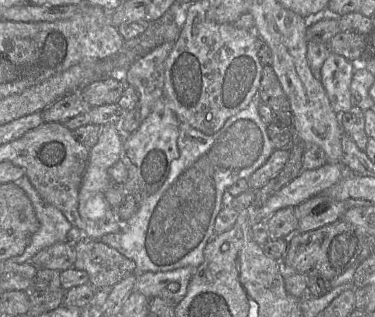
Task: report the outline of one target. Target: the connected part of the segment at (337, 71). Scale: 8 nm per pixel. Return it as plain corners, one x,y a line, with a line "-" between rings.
331,52
321,67
320,81
338,115
353,107
350,84
356,64

